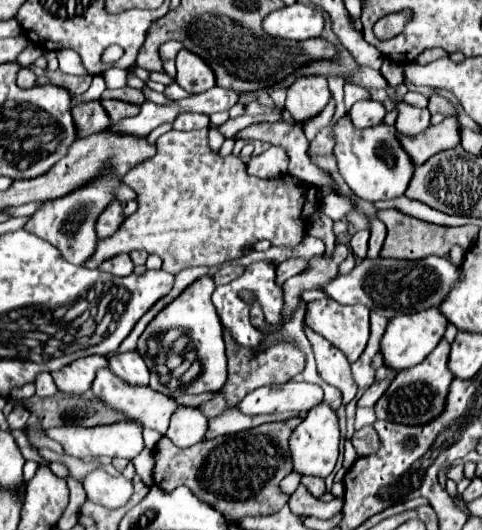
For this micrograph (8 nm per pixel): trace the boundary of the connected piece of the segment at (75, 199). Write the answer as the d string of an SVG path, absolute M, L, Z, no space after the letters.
M106 174L106 176L90 182L88 186L64 196L64 198L50 200L28 220L24 230L36 234L38 238L42 238L46 242L52 242L52 246L56 246L60 250L60 254L66 262L84 264L92 256L92 252L96 250L96 242L98 242L96 230L94 230L96 218L114 200L112 188L120 186L120 184L122 184L120 180L114 180L110 174Z

